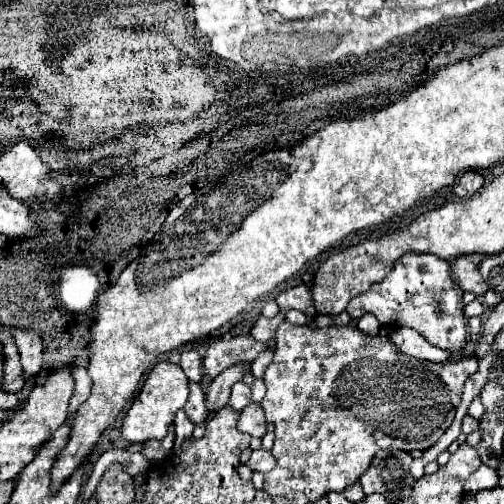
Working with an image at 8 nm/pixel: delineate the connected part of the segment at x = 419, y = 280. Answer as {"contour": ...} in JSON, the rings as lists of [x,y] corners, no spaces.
{"contour":[[[406,253],[394,263],[384,281],[374,283],[366,293],[350,299],[346,311],[352,319],[372,313],[382,325],[416,329],[426,341],[448,353],[458,353],[468,337],[462,293],[450,283],[450,263],[430,253]]]}

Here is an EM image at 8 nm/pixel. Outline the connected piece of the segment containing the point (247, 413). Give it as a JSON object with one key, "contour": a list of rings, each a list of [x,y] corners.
{"contour":[[[250,403],[248,407],[244,407],[240,411],[238,429],[252,435],[252,437],[264,437],[266,419],[264,419],[264,411],[262,411],[262,407],[258,403]]]}

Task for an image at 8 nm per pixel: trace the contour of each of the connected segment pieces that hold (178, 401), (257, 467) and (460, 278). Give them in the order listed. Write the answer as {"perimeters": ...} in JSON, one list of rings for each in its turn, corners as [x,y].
{"perimeters":[[[[160,361],[148,373],[140,393],[136,395],[132,407],[124,415],[122,421],[122,435],[130,443],[146,443],[150,439],[162,439],[168,433],[168,427],[174,423],[176,411],[184,407],[188,399],[188,377],[182,373],[180,365],[170,361]]],[[[258,449],[252,453],[248,465],[254,469],[254,471],[262,471],[262,473],[268,473],[276,467],[276,461],[274,461],[274,455],[266,449]]],[[[462,255],[452,263],[452,281],[462,291],[472,291],[476,295],[482,295],[482,291],[486,291],[486,283],[478,273],[478,263],[482,259],[482,255]]]]}

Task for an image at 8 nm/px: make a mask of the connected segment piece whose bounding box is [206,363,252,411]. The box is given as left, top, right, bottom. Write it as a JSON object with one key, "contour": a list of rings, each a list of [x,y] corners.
{"contour":[[[234,363],[234,367],[224,369],[216,379],[212,379],[212,383],[208,387],[208,395],[206,395],[208,411],[218,411],[218,409],[228,405],[228,397],[230,397],[232,385],[236,381],[240,381],[244,377],[244,373],[250,371],[250,365],[252,363],[244,363],[244,365]]]}

